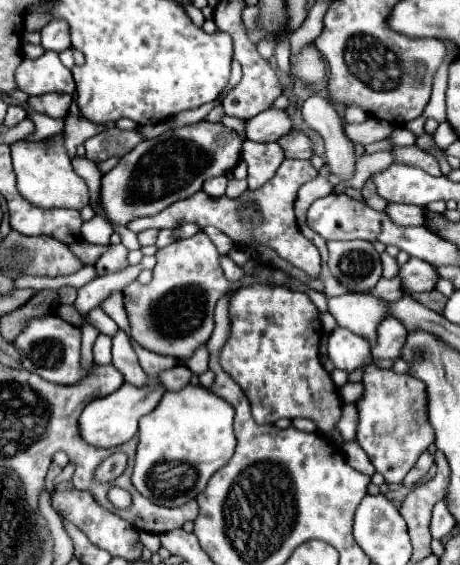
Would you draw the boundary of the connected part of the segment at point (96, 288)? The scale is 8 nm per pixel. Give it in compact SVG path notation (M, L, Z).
M144 257L138 265L130 265L118 273L110 273L104 277L96 277L82 289L78 289L78 299L76 299L76 309L80 313L88 313L96 309L104 299L108 299L114 291L126 289L144 269L152 269L156 265L154 257Z

